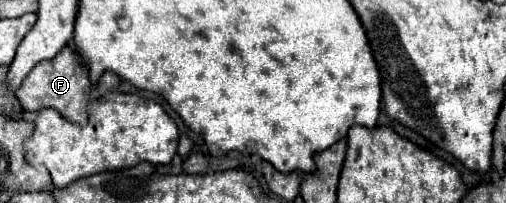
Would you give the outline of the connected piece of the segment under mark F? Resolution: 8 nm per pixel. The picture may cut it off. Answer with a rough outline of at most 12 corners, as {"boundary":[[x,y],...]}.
{"boundary":[[74,46],[40,62],[16,90],[28,112],[88,124],[88,102],[120,86],[90,84]]}

